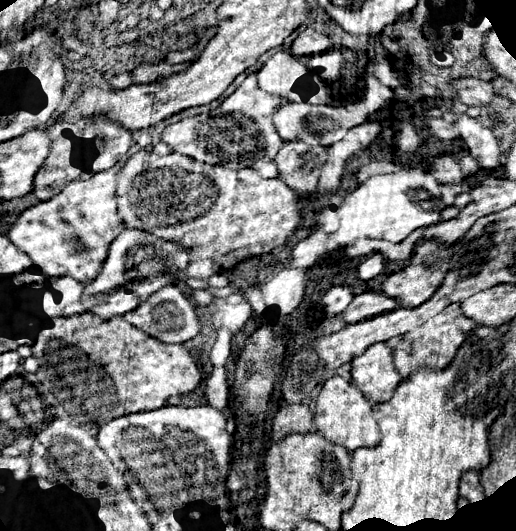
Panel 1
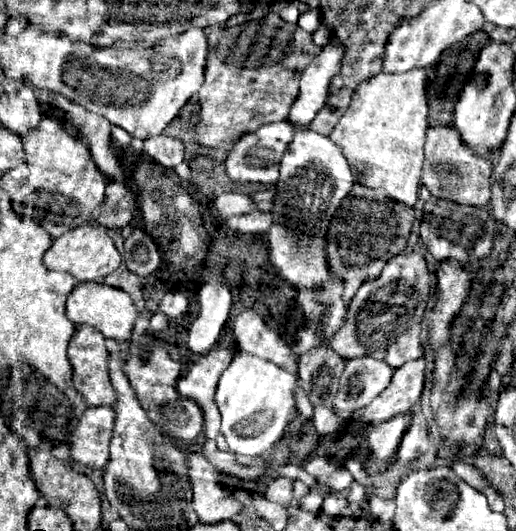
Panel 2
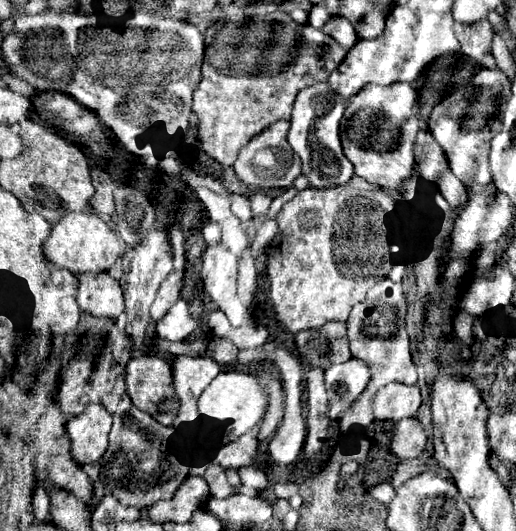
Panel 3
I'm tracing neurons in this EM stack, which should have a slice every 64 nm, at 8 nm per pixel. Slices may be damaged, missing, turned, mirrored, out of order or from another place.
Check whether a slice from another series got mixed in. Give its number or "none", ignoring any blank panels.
none

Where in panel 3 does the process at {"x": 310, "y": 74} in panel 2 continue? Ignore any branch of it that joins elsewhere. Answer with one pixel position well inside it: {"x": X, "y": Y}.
{"x": 414, "y": 34}

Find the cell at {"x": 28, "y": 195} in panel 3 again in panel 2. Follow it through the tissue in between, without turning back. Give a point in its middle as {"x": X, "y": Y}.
{"x": 60, "y": 186}

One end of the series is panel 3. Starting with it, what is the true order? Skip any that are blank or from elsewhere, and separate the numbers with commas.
3, 1, 2

